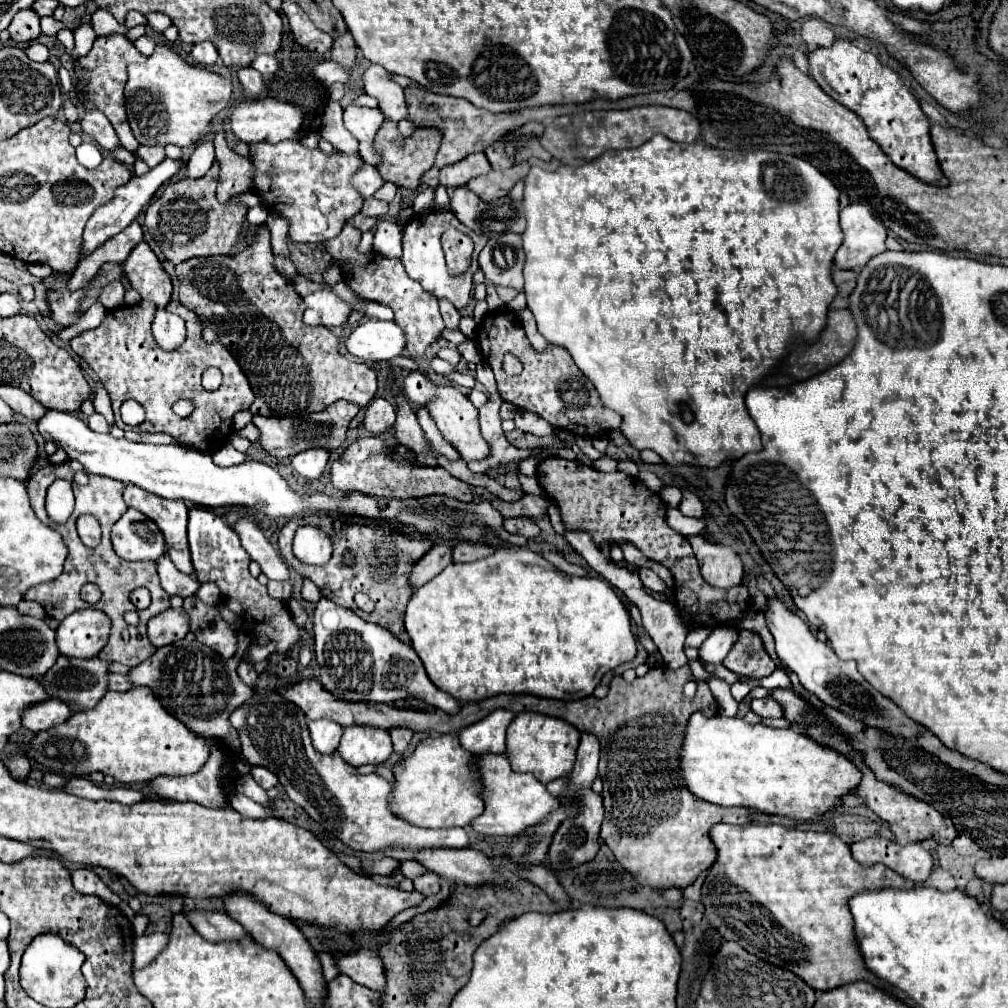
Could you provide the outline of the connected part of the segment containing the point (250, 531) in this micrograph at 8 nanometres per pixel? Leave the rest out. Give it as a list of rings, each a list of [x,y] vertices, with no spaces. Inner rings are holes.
[[[239,518],[237,522],[233,522],[233,530],[239,534],[241,544],[249,552],[251,560],[255,560],[261,566],[267,578],[271,580],[289,578],[289,570],[283,558],[277,554],[277,550],[269,544],[263,532],[249,518]]]

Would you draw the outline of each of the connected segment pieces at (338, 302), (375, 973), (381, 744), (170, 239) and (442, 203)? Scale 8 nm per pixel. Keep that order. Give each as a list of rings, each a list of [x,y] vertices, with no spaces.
[[[317,290],[305,296],[305,306],[307,306],[303,314],[305,326],[335,328],[345,324],[347,316],[351,314],[351,306],[329,290]]]
[[[377,944],[355,954],[341,956],[335,962],[340,973],[350,976],[355,982],[365,984],[375,992],[381,992],[385,988],[385,972],[377,954]]]
[[[349,726],[345,728],[341,742],[337,746],[337,752],[341,758],[359,768],[363,764],[373,764],[379,766],[385,760],[389,760],[393,746],[387,730],[379,728],[369,728],[369,726]]]
[[[209,170],[203,178],[197,180],[183,178],[179,182],[169,182],[163,194],[147,208],[145,226],[173,266],[193,256],[209,254],[231,256],[233,246],[239,242],[249,208],[245,204],[235,204],[231,200],[219,202],[215,196],[217,184],[219,176],[215,174],[215,170]]]
[[[443,186],[437,187],[435,191],[435,210],[450,210],[450,198],[446,192],[447,188]]]

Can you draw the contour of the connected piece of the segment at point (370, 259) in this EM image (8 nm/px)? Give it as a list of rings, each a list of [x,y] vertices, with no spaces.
[[[343,226],[341,234],[337,238],[331,238],[325,244],[325,250],[335,258],[335,260],[343,260],[343,280],[355,290],[355,294],[359,294],[363,300],[371,300],[371,302],[379,302],[385,304],[393,310],[395,320],[405,326],[407,330],[407,352],[411,358],[421,358],[425,354],[425,350],[435,344],[441,338],[441,330],[445,328],[441,312],[439,312],[439,300],[431,294],[427,294],[419,282],[411,280],[401,264],[401,260],[391,260],[391,258],[383,258],[375,252],[369,254],[357,254],[357,244],[361,240],[361,232],[353,226]]]

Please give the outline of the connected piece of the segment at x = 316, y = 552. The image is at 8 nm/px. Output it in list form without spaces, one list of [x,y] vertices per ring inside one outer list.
[[[301,526],[295,532],[293,554],[305,564],[325,564],[331,558],[331,538],[315,526]]]

